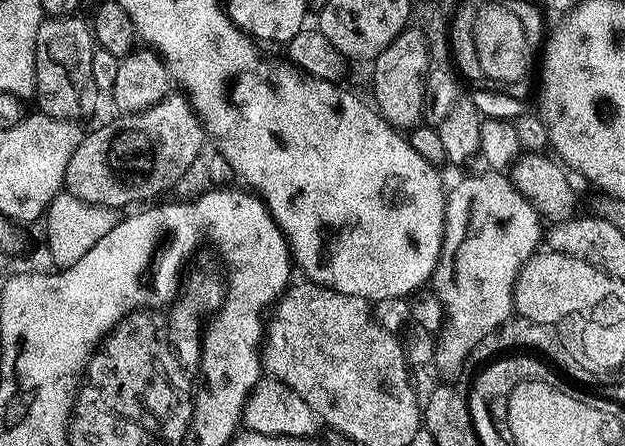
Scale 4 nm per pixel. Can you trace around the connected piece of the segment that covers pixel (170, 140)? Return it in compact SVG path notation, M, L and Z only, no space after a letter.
M167 95L160 104L154 104L141 113L124 115L120 124L103 124L96 132L89 133L87 137L84 135L78 141L80 144L70 149L65 160L63 182L68 195L75 196L84 204L102 204L105 208L123 210L126 204L135 204L138 200L154 201L151 200L154 196L173 187L194 166L205 141L203 127L191 109L190 101L186 95L175 95Z

